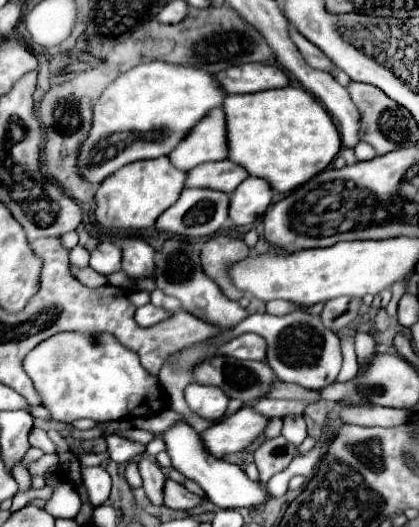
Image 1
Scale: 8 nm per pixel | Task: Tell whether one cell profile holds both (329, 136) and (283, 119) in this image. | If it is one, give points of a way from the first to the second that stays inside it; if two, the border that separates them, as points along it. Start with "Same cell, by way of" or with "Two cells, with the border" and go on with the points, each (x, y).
Same cell, by way of (316, 141)

